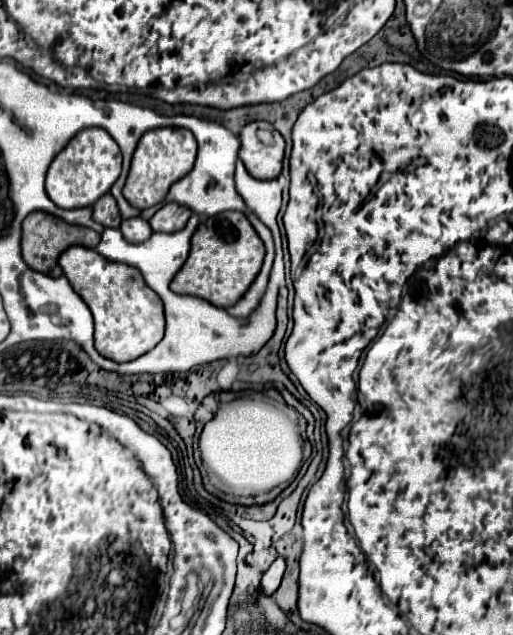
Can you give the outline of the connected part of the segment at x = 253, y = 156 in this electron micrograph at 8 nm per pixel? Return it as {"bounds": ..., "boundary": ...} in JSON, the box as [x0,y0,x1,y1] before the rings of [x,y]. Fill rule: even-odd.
{"bounds":[238,122,284,180],"boundary":[[[250,122],[240,132],[240,152],[238,158],[244,162],[246,170],[260,180],[276,178],[282,170],[282,156],[284,156],[284,138],[272,128],[268,122]],[[258,128],[268,128],[272,132],[274,144],[262,144],[256,136]]]}

